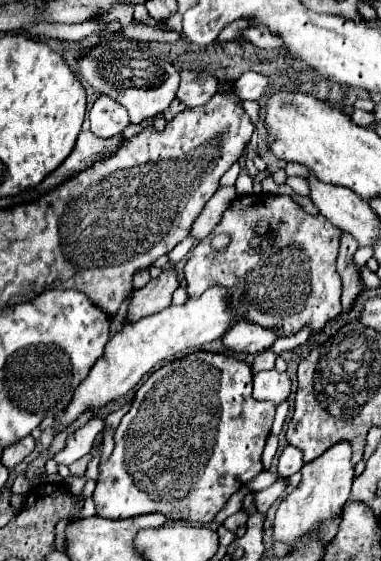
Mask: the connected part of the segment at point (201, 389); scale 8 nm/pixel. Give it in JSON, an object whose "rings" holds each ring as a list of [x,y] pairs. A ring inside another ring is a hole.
{"rings":[[[196,351],[196,353],[184,355],[176,361],[166,363],[164,367],[154,371],[146,379],[146,383],[142,383],[142,387],[136,391],[130,411],[122,417],[120,427],[116,429],[116,435],[114,435],[116,447],[114,447],[110,459],[106,463],[100,463],[100,477],[96,481],[96,491],[92,495],[98,515],[106,517],[106,519],[130,519],[130,517],[138,517],[138,515],[146,515],[146,513],[164,513],[170,519],[184,519],[184,521],[198,523],[198,525],[210,523],[214,519],[214,515],[224,507],[224,503],[230,499],[230,495],[234,495],[240,489],[240,485],[244,485],[246,481],[250,481],[252,477],[256,477],[258,473],[264,471],[262,449],[264,449],[264,443],[270,435],[274,411],[276,411],[276,405],[252,399],[252,371],[244,361],[238,361],[238,359],[224,355],[224,353]]]}

